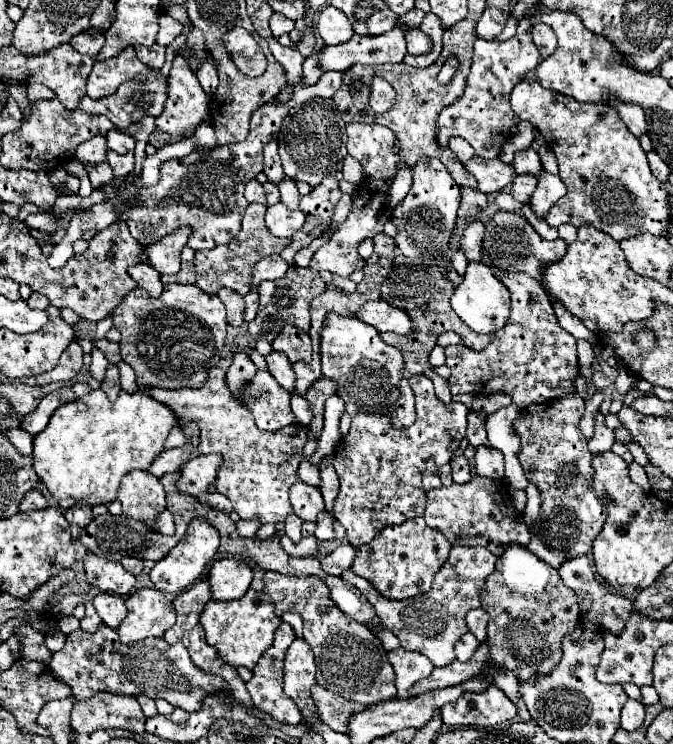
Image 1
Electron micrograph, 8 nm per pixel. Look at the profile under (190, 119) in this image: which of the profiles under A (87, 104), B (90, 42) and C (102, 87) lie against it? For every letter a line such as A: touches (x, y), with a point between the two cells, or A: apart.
A: touches (166, 97)
B: apart
C: apart

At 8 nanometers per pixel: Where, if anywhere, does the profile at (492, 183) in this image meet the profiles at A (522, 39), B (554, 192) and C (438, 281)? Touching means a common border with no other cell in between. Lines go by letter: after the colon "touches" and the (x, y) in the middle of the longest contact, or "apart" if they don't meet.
A: touches (486, 158)
B: apart
C: apart

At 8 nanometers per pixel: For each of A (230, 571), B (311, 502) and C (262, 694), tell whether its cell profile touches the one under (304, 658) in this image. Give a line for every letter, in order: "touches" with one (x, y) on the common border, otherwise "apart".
A: apart
B: apart
C: touches (283, 683)

